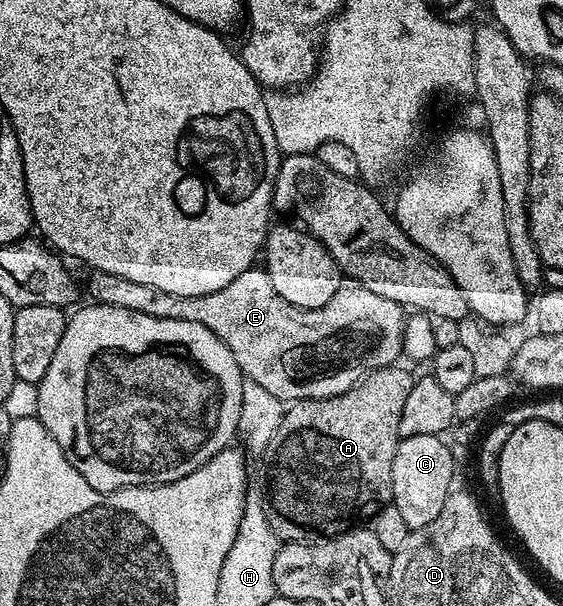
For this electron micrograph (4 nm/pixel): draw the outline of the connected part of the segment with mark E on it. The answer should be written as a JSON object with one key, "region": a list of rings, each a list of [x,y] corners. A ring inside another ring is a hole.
{"region":[[[252,267],[246,269],[229,287],[221,291],[209,291],[209,295],[169,295],[169,291],[157,291],[149,283],[133,283],[133,279],[121,279],[121,275],[109,275],[98,271],[90,274],[91,282],[85,289],[92,293],[94,300],[101,305],[125,307],[141,315],[153,315],[157,319],[181,319],[189,323],[201,323],[209,327],[217,339],[229,347],[237,367],[246,380],[265,387],[269,395],[277,395],[284,403],[329,399],[349,391],[366,373],[372,373],[386,365],[394,365],[403,353],[403,332],[407,326],[408,314],[403,306],[393,303],[393,299],[381,299],[373,295],[358,283],[340,284],[337,295],[325,303],[323,309],[302,309],[285,303],[281,295],[273,288],[273,279],[269,279],[266,268]]]}

